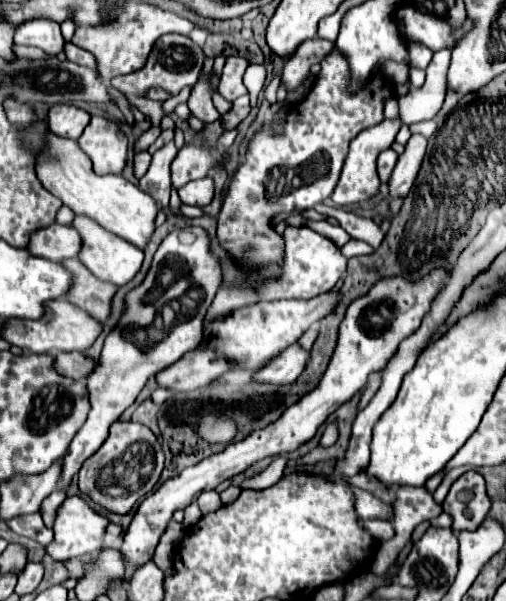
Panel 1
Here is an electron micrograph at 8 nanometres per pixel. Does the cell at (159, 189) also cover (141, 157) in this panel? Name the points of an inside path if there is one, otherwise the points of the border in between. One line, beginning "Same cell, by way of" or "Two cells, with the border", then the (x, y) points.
Two cells, with the border (139, 179), (142, 178), (142, 176), (144, 176), (144, 174), (146, 174), (146, 172), (149, 170), (152, 161), (152, 155)

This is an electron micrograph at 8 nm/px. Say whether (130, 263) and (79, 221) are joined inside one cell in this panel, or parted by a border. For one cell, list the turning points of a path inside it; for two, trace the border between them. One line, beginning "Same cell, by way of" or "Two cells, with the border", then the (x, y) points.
Same cell, by way of (107, 244)

